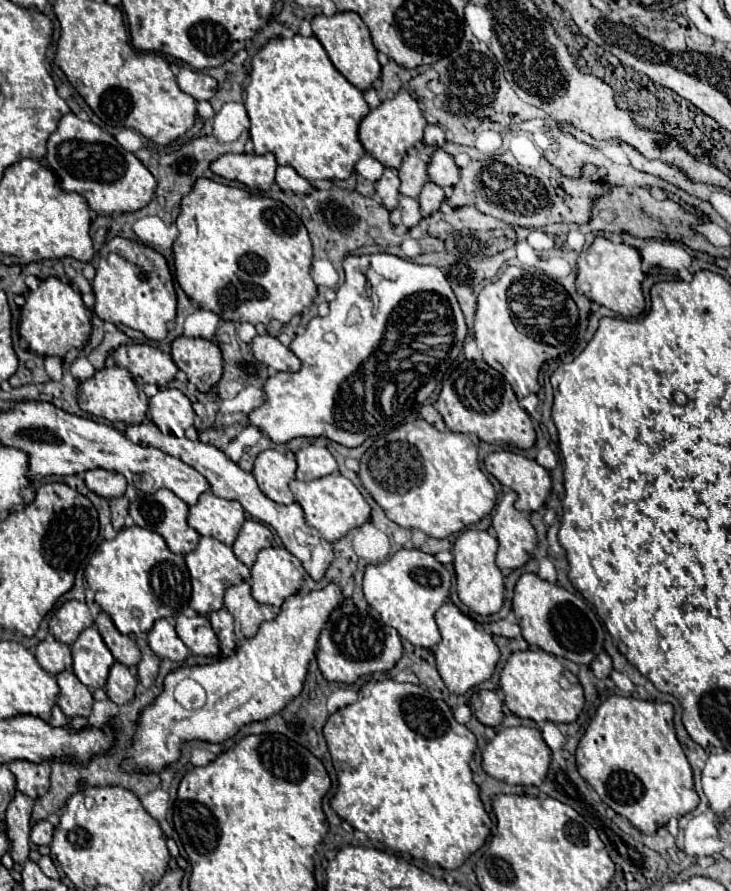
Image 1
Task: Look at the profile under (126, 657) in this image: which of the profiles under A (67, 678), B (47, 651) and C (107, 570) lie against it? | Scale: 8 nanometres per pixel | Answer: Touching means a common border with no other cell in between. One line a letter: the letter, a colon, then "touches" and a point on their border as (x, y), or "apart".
A: apart
B: apart
C: touches (115, 624)

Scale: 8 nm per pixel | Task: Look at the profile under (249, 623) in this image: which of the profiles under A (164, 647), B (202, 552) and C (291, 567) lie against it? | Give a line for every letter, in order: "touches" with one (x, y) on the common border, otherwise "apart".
A: apart
B: touches (229, 586)
C: touches (258, 601)

